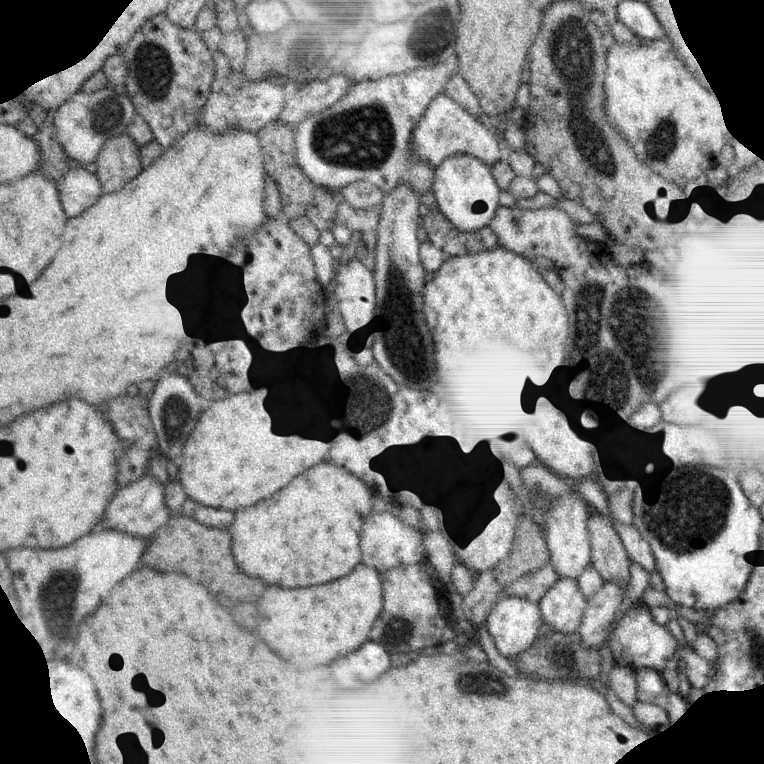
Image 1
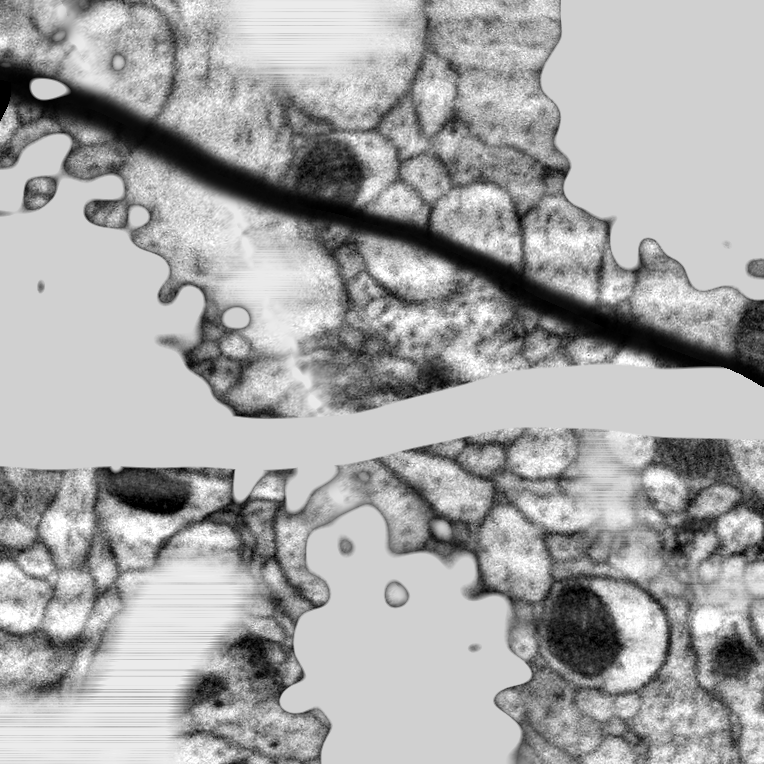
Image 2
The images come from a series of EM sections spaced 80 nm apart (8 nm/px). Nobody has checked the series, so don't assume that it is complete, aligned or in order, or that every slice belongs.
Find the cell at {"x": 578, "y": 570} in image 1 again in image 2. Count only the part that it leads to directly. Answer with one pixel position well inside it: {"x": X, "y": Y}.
{"x": 560, "y": 505}

